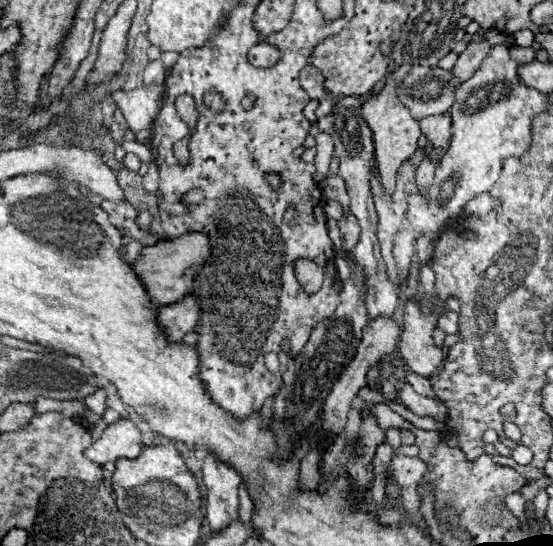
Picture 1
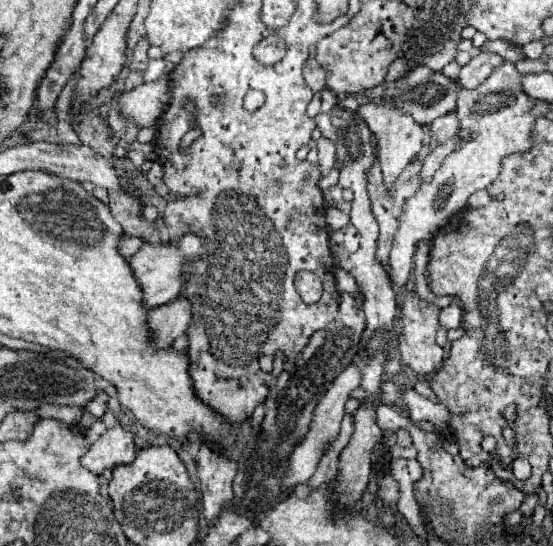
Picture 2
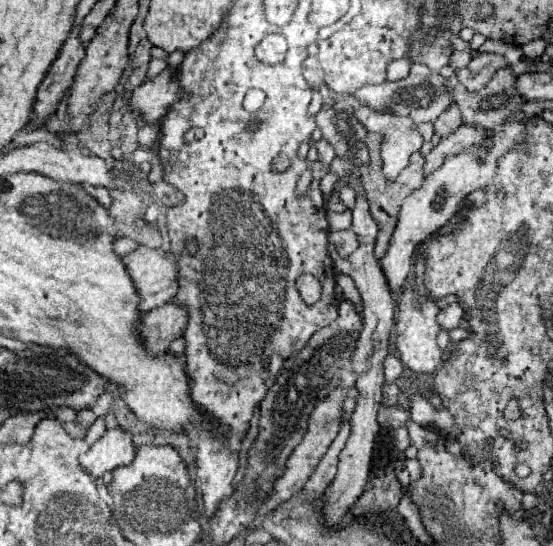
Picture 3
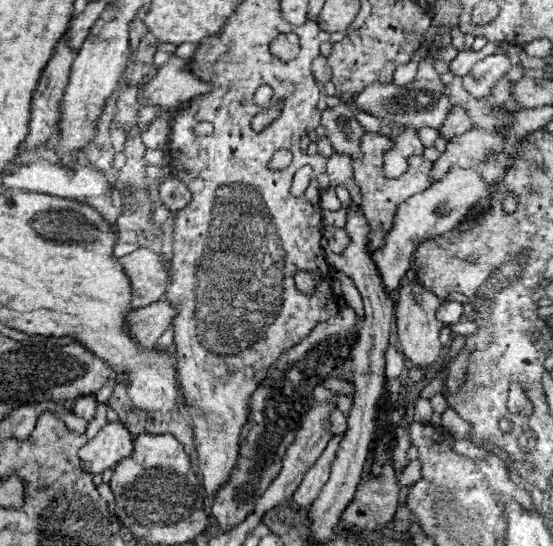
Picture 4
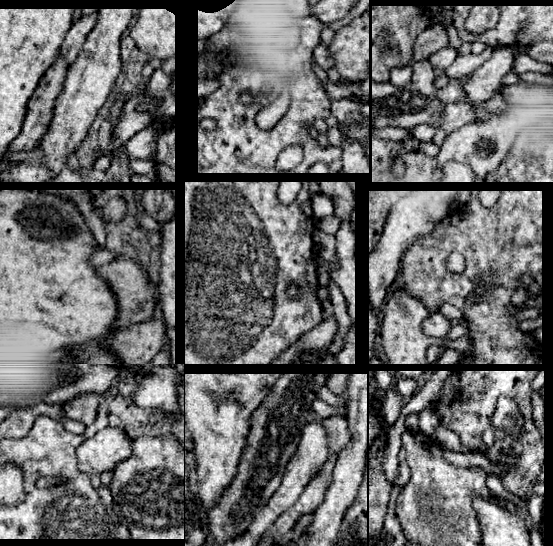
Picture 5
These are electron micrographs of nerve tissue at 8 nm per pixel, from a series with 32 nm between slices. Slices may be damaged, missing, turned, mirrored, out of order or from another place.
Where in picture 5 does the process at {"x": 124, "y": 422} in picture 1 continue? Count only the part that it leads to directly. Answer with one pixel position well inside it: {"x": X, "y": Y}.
{"x": 112, "y": 446}

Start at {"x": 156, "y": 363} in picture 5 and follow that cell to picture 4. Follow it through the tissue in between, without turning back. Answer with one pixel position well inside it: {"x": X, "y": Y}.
{"x": 168, "y": 338}

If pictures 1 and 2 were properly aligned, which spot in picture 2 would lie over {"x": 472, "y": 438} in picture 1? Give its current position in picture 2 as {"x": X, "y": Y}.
{"x": 471, "y": 445}

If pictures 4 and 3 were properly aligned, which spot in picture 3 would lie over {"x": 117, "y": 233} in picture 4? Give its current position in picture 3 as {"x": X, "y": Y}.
{"x": 112, "y": 228}

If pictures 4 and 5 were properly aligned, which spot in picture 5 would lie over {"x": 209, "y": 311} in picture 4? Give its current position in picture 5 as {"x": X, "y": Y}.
{"x": 203, "y": 319}

